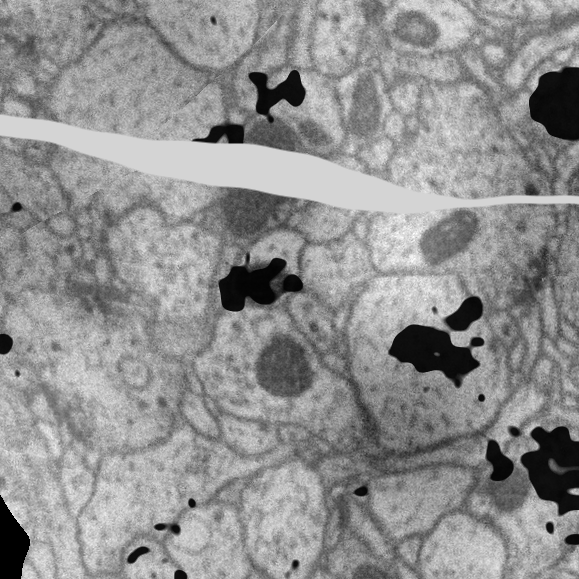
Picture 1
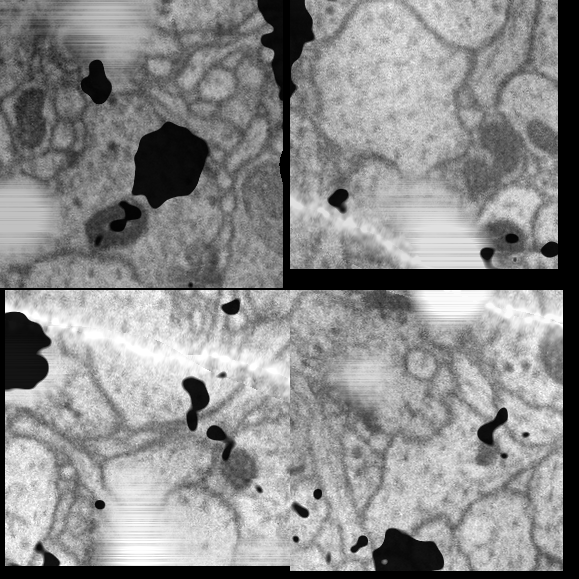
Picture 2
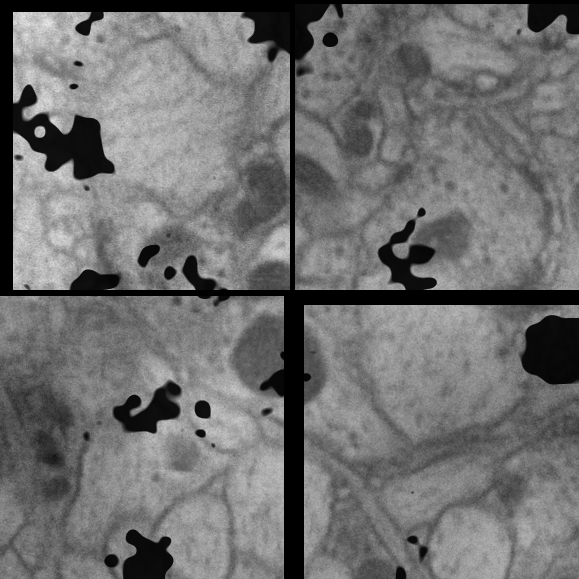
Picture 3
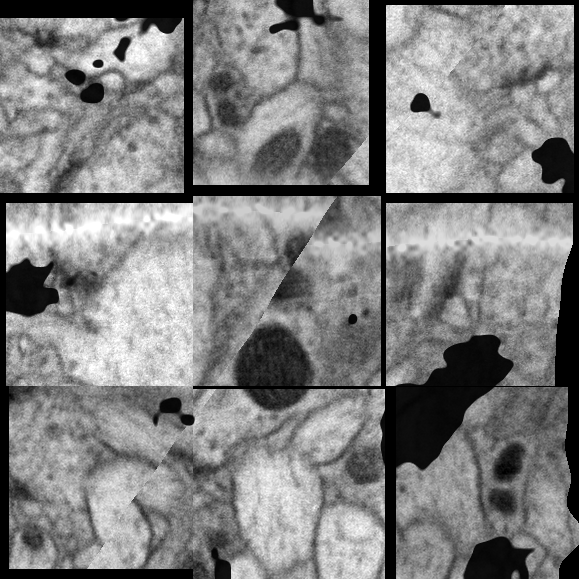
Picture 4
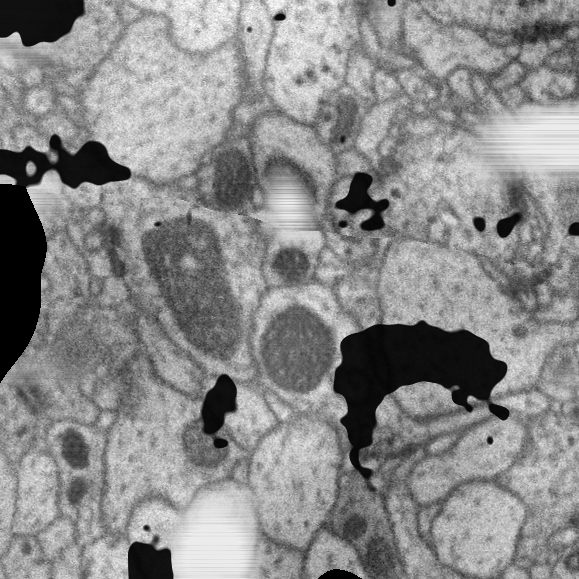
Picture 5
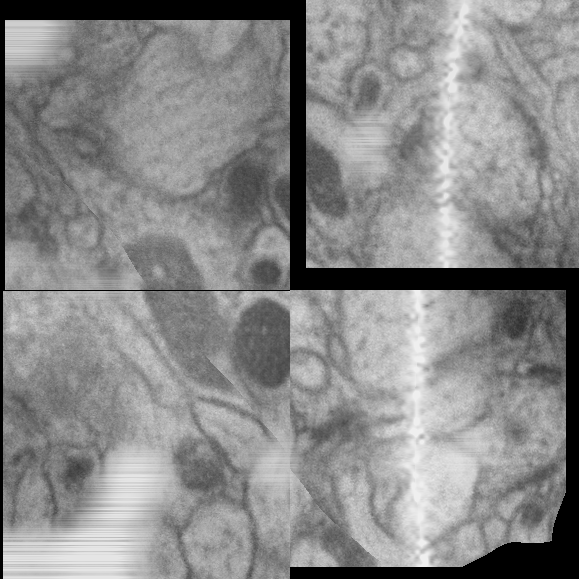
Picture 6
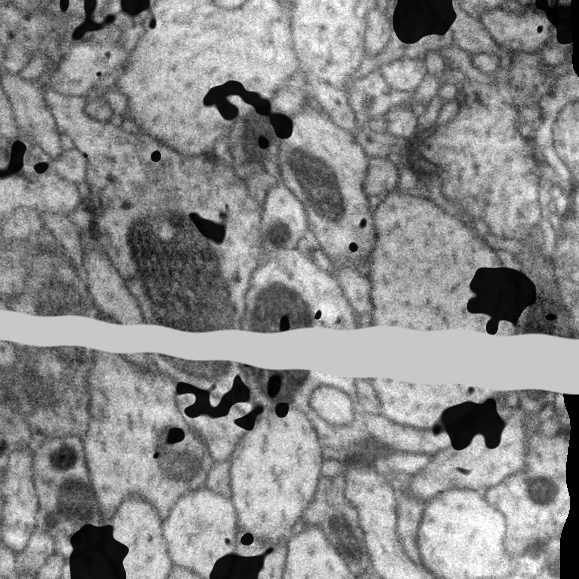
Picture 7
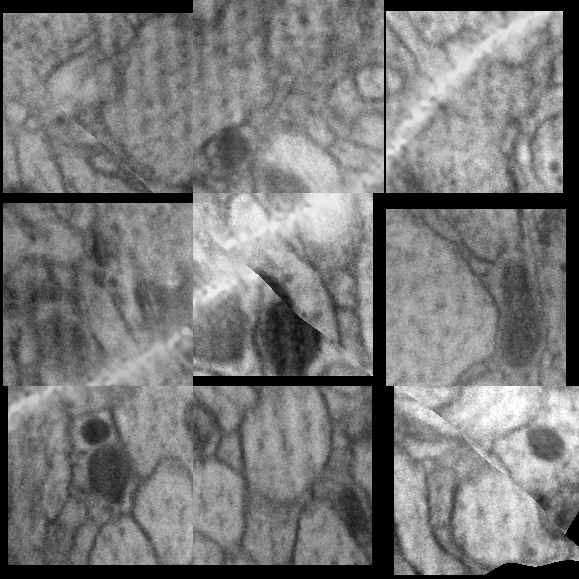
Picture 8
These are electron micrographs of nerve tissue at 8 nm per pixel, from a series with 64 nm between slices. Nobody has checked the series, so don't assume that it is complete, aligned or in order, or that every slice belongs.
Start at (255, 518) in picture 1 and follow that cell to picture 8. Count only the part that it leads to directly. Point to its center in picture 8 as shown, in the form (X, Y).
(287, 437)

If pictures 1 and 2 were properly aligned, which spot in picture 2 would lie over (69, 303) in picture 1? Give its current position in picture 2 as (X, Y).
(356, 302)

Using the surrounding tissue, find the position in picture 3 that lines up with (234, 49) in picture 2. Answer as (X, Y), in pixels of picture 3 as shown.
(561, 63)

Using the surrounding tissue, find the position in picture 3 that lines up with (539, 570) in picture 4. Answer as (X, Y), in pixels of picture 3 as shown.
(18, 559)

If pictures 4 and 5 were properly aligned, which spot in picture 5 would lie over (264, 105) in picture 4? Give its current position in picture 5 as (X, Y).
(301, 127)

